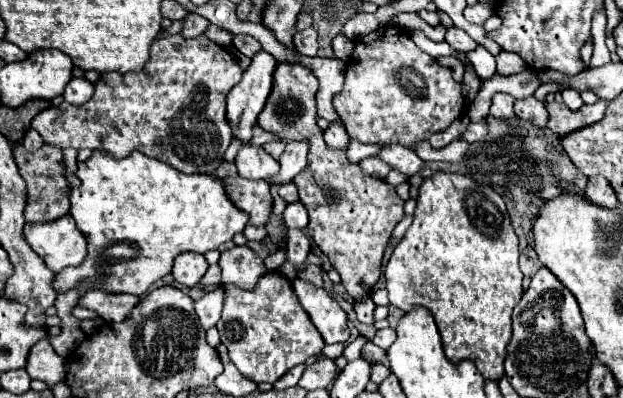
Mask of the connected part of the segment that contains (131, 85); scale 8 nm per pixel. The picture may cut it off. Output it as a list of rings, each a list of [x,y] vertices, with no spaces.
[[[174,34],[174,36],[168,36],[168,38],[160,38],[152,44],[150,48],[150,60],[144,64],[144,70],[140,72],[128,72],[126,76],[118,74],[118,72],[108,72],[108,74],[102,74],[100,80],[96,82],[96,92],[94,96],[84,104],[84,106],[72,106],[68,102],[62,102],[60,106],[50,106],[46,108],[44,112],[40,112],[34,120],[32,120],[32,128],[38,130],[38,134],[42,136],[42,140],[50,146],[56,146],[60,150],[64,148],[88,148],[88,150],[102,150],[102,152],[110,152],[112,156],[116,158],[126,158],[130,152],[138,150],[142,154],[146,154],[148,158],[156,158],[156,160],[162,160],[170,166],[174,166],[176,170],[184,172],[184,174],[212,174],[224,160],[224,152],[228,150],[230,142],[232,142],[232,132],[230,132],[230,126],[228,126],[228,120],[226,120],[226,94],[228,90],[240,82],[242,78],[242,70],[240,66],[236,64],[236,60],[232,58],[232,54],[228,50],[224,50],[222,46],[214,44],[212,40],[208,40],[206,36],[196,36],[196,38],[182,38],[180,34]]]

